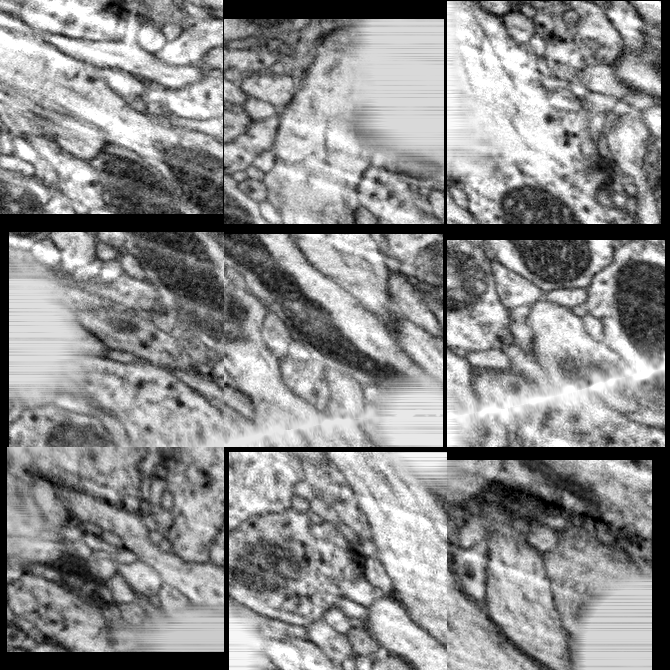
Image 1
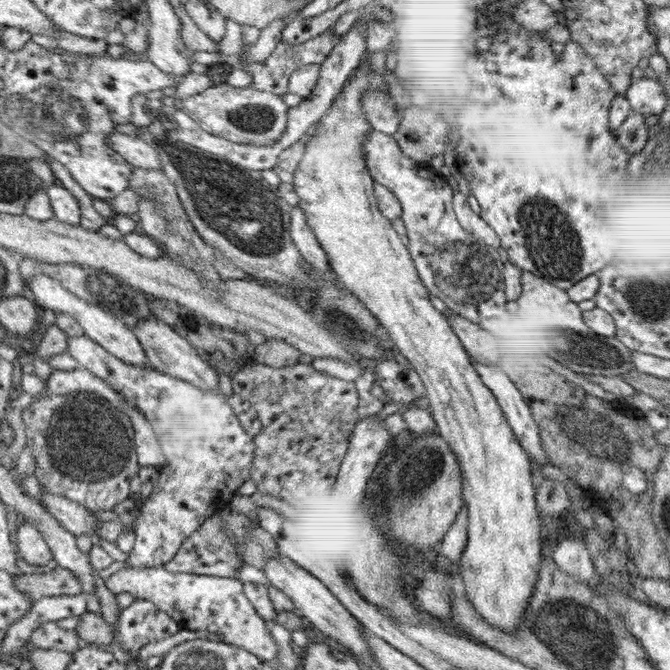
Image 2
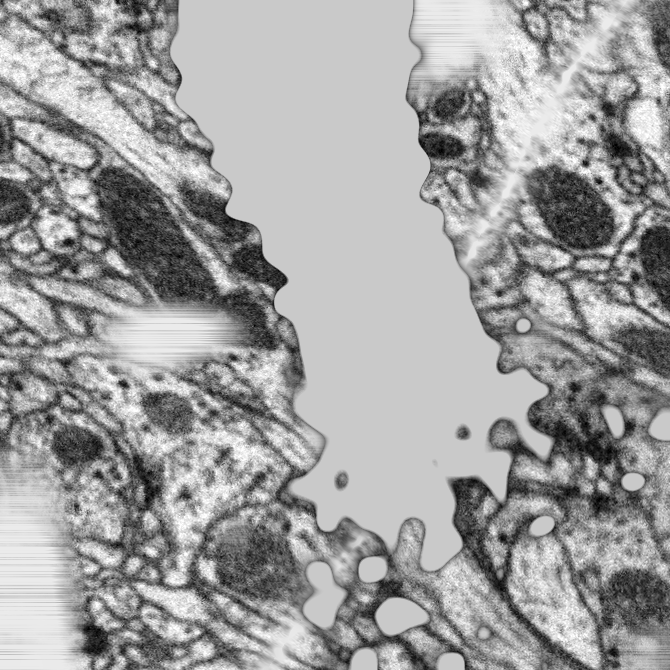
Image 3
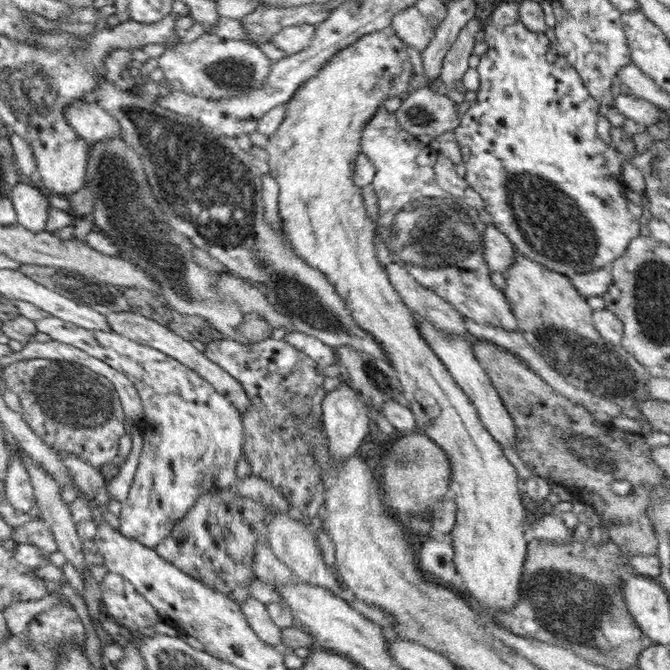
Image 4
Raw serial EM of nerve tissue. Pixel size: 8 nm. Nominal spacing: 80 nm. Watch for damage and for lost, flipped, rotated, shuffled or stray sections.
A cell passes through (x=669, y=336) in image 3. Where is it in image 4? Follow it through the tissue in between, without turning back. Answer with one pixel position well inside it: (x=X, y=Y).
(x=553, y=316)

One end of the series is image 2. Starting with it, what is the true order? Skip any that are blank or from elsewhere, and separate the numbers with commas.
2, 4, 1, 3

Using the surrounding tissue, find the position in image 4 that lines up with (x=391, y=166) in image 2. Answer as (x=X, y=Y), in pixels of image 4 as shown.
(x=379, y=135)

